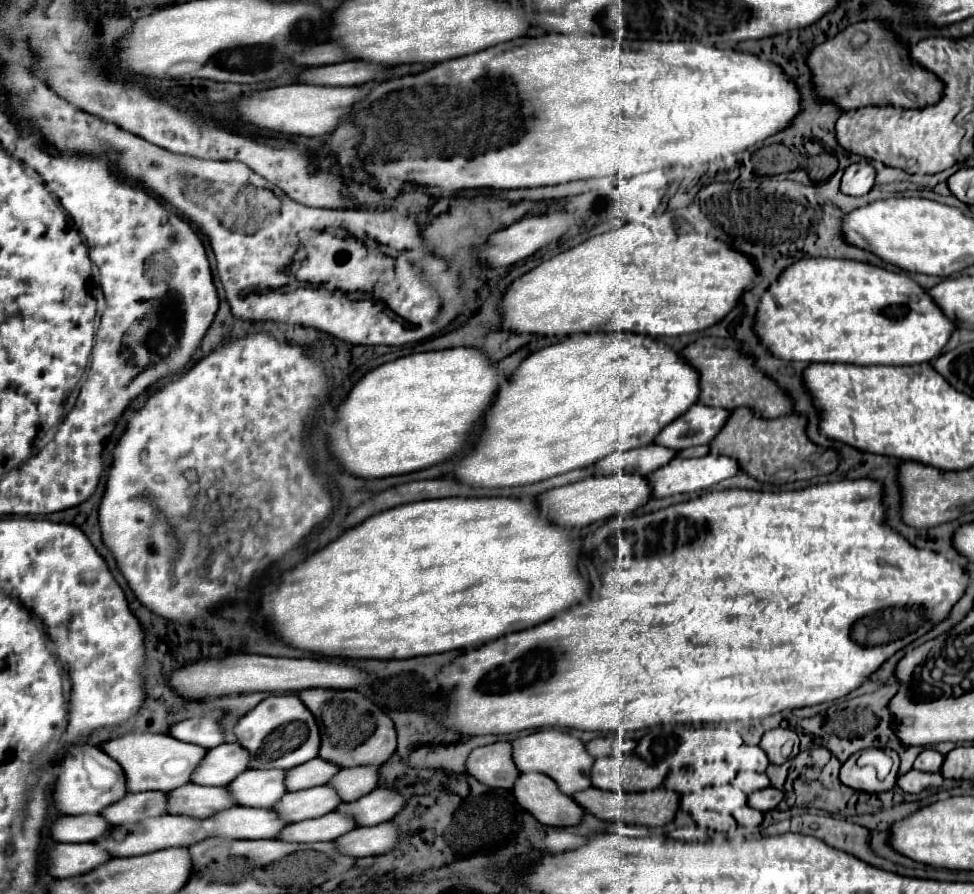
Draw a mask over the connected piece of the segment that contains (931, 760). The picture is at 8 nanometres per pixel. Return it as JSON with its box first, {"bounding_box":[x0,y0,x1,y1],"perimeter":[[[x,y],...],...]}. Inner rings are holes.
{"bounding_box":[913,749,943,773],"perimeter":[[[923,749],[923,751],[919,753],[913,769],[935,773],[935,771],[941,769],[941,765],[943,765],[943,755],[941,755],[939,751],[935,751],[935,749]]]}

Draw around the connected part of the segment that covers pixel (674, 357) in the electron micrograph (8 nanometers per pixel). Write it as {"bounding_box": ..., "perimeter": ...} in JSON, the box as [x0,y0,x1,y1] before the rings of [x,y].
{"bounding_box":[447,333,699,487],"perimeter":[[[575,333],[575,335],[569,335],[559,343],[553,343],[549,347],[541,349],[541,351],[535,351],[531,357],[527,357],[519,365],[519,369],[505,383],[505,387],[501,387],[501,391],[497,395],[497,401],[493,403],[493,407],[491,407],[491,411],[489,411],[489,415],[485,419],[485,429],[483,429],[481,441],[457,465],[457,469],[453,473],[449,473],[447,477],[453,477],[459,483],[467,483],[467,485],[511,487],[511,485],[525,485],[525,483],[543,481],[543,479],[549,479],[553,475],[561,475],[561,473],[573,471],[573,469],[589,467],[589,465],[597,463],[601,457],[607,457],[609,453],[629,451],[629,449],[635,449],[635,447],[655,443],[657,435],[661,433],[661,429],[665,429],[665,425],[673,423],[677,417],[681,417],[681,413],[685,413],[691,405],[697,403],[697,393],[699,393],[697,369],[689,369],[689,365],[685,365],[685,361],[681,361],[681,353],[677,353],[667,343],[663,343],[663,341],[655,339],[655,337],[639,335],[639,333]]]}

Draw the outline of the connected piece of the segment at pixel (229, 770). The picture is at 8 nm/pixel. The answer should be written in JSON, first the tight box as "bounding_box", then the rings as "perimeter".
{"bounding_box":[191,743,249,787],"perimeter":[[[223,743],[207,751],[205,759],[195,769],[191,781],[197,785],[227,787],[237,775],[249,769],[249,753],[239,743]]]}

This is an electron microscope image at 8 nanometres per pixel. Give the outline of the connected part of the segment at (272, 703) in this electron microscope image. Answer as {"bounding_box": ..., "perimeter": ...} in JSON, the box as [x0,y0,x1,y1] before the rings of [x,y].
{"bounding_box":[235,695,319,769],"perimeter":[[[271,695],[243,715],[235,725],[239,743],[251,753],[251,769],[293,769],[319,755],[319,725],[297,695]]]}

